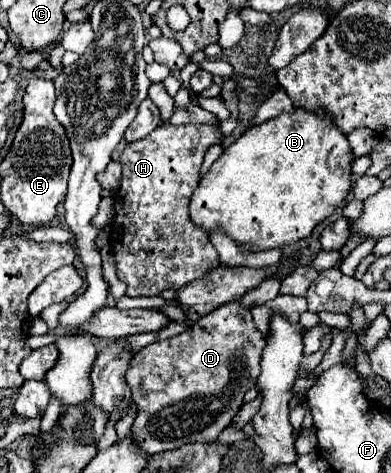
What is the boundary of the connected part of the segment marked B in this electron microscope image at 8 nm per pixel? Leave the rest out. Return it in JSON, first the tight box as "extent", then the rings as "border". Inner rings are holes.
{"extent":[191,109,353,251],"border":[[[293,109],[249,127],[211,165],[191,197],[191,219],[207,231],[223,229],[237,245],[265,251],[309,237],[351,189],[353,153],[347,137],[325,117]]]}

